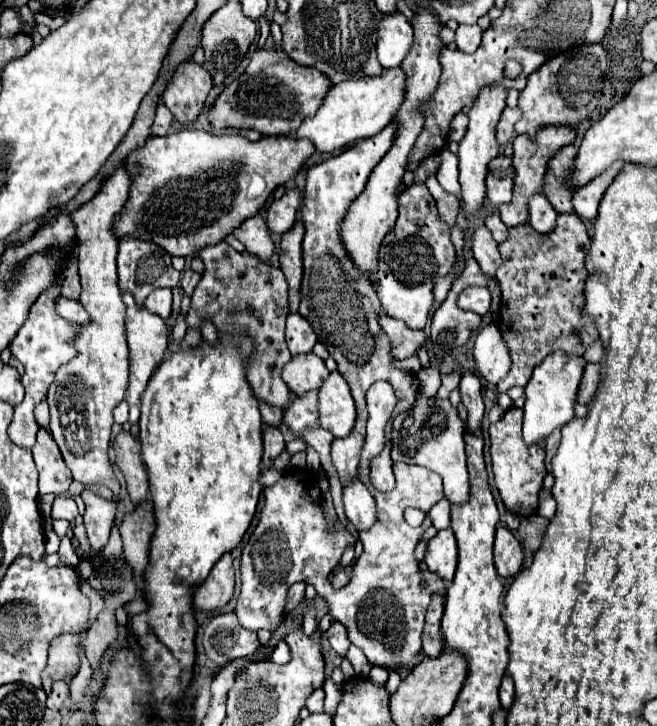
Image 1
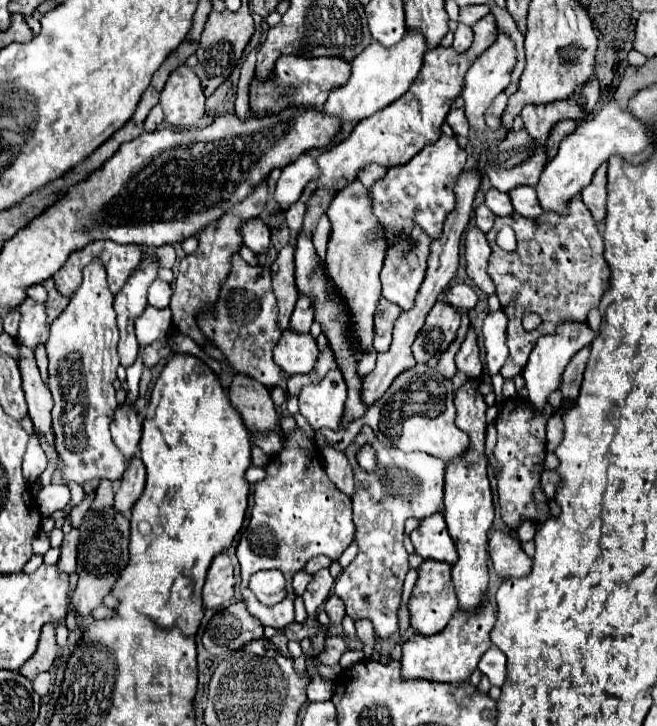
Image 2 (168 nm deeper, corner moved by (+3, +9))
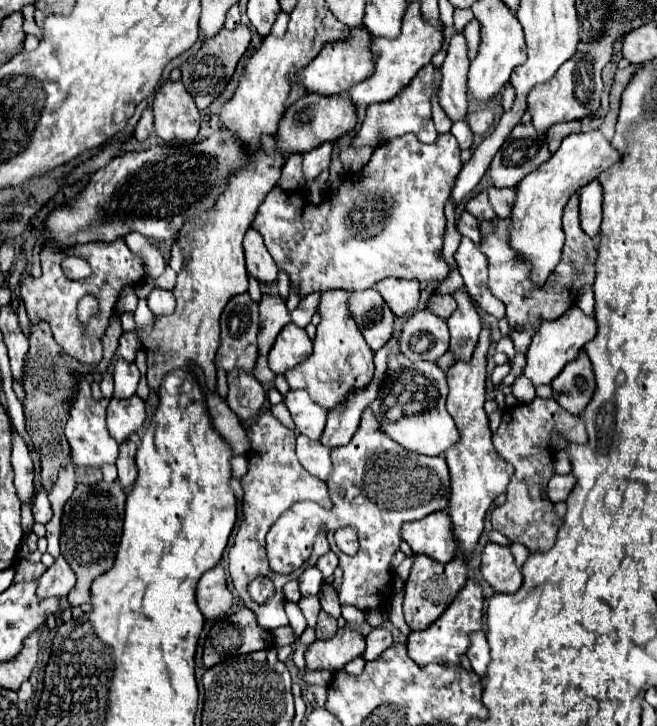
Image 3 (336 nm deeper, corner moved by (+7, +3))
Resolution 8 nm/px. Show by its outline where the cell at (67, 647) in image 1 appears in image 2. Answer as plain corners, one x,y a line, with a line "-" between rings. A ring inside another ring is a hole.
45,624
41,628
41,638
39,638
39,646
35,650
35,656
31,656
31,660
27,660
27,664
23,664
23,668
19,672
23,676
27,676
27,680
33,680
39,672
47,672
53,666
55,656
57,656
55,626

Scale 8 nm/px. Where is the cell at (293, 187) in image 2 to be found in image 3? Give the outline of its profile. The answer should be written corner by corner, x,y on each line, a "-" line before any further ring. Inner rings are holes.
329,142
303,154
303,176
305,176
305,180
315,180
329,164
331,164
331,144

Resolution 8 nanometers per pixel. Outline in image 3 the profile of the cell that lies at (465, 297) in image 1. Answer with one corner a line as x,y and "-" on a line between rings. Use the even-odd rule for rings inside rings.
431,296
427,308
429,308
431,312
435,312
439,318
445,318
445,320
447,320
447,318
455,312
457,302
455,302
453,296

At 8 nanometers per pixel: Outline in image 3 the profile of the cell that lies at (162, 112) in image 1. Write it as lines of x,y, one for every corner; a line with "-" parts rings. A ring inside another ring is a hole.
147,108
147,110
143,112
143,116
141,116
141,120
137,122
133,136
135,136
139,142
143,142
143,140
147,140
151,134
153,134
153,112
151,112
151,108

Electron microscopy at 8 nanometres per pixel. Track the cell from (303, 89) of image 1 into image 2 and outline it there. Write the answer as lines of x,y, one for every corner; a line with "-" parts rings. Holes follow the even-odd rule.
281,56
275,66
275,76
267,82
251,82
251,112
257,116
277,114
287,106
317,106
321,108
333,88
339,88
351,76
351,64
347,60
339,60
335,56
323,58
303,58
303,56

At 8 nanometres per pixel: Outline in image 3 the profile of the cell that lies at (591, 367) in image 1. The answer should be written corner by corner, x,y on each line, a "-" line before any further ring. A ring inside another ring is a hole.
583,350
551,382
551,388
553,388
553,398
559,404
563,404
565,410
569,410
571,414
581,414
581,410
587,406
595,390
591,362

